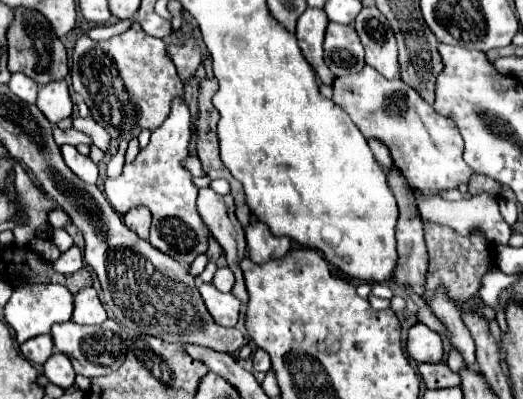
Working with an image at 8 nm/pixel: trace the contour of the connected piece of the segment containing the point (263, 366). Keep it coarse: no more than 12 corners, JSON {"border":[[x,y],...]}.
{"border":[[257,348],[253,354],[253,368],[267,372],[271,358],[265,350]]}

